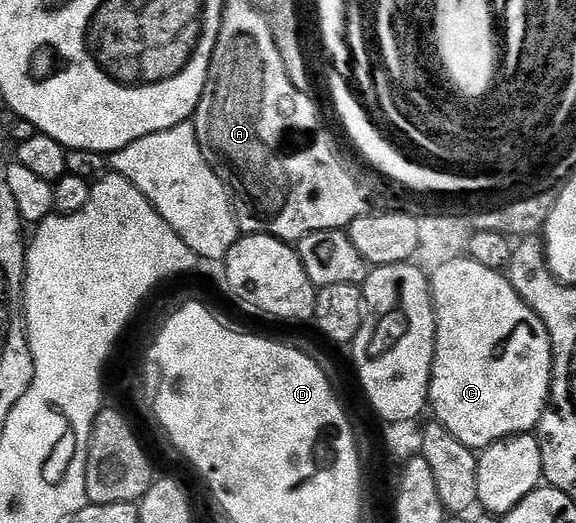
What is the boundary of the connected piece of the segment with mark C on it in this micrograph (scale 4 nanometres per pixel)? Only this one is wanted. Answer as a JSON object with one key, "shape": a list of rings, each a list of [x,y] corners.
{"shape":[[[457,258],[452,261],[443,261],[429,273],[430,296],[434,300],[434,321],[436,322],[436,338],[434,339],[434,365],[430,375],[430,402],[429,411],[434,411],[433,419],[442,424],[464,446],[481,450],[492,446],[497,440],[503,440],[506,436],[521,436],[530,434],[537,429],[540,418],[544,414],[547,404],[550,403],[550,376],[554,373],[554,359],[552,358],[552,346],[548,338],[548,330],[544,322],[540,322],[537,314],[530,309],[516,294],[516,290],[510,285],[510,281],[497,268],[489,268],[479,260],[469,258]]]}

